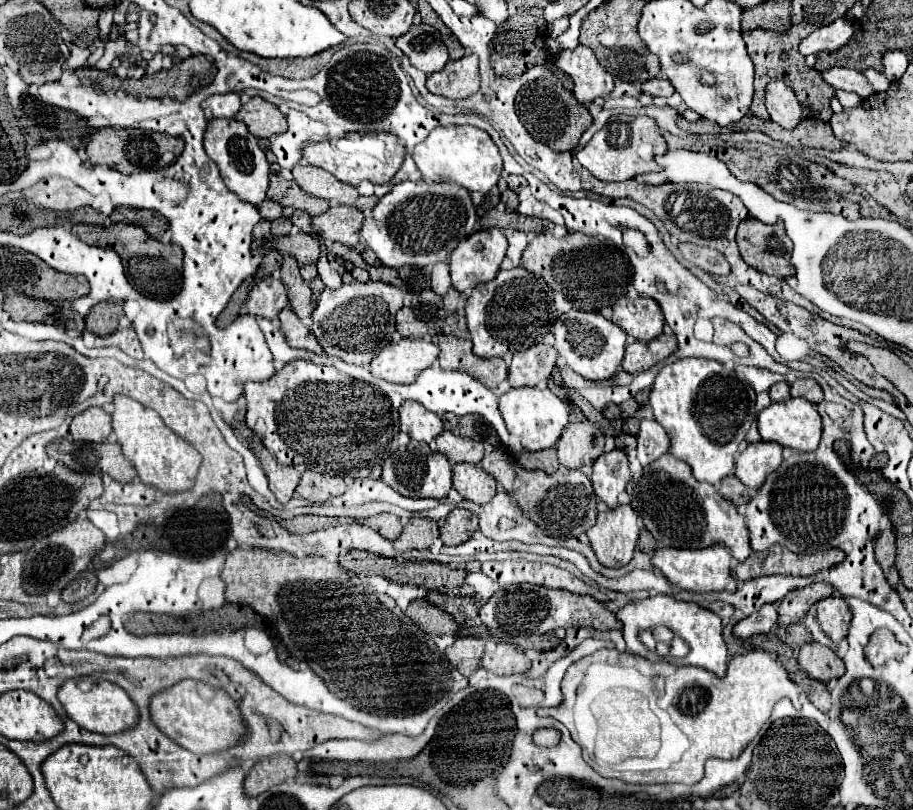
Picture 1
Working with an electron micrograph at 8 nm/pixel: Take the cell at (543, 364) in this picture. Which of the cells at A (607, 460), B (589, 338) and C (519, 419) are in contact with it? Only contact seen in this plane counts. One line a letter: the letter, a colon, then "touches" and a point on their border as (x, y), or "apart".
A: apart
B: touches (557, 351)
C: touches (528, 386)

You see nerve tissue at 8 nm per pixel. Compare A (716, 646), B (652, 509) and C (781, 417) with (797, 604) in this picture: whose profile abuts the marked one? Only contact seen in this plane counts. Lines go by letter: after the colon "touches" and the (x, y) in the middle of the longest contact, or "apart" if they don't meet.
A: apart
B: apart
C: apart

